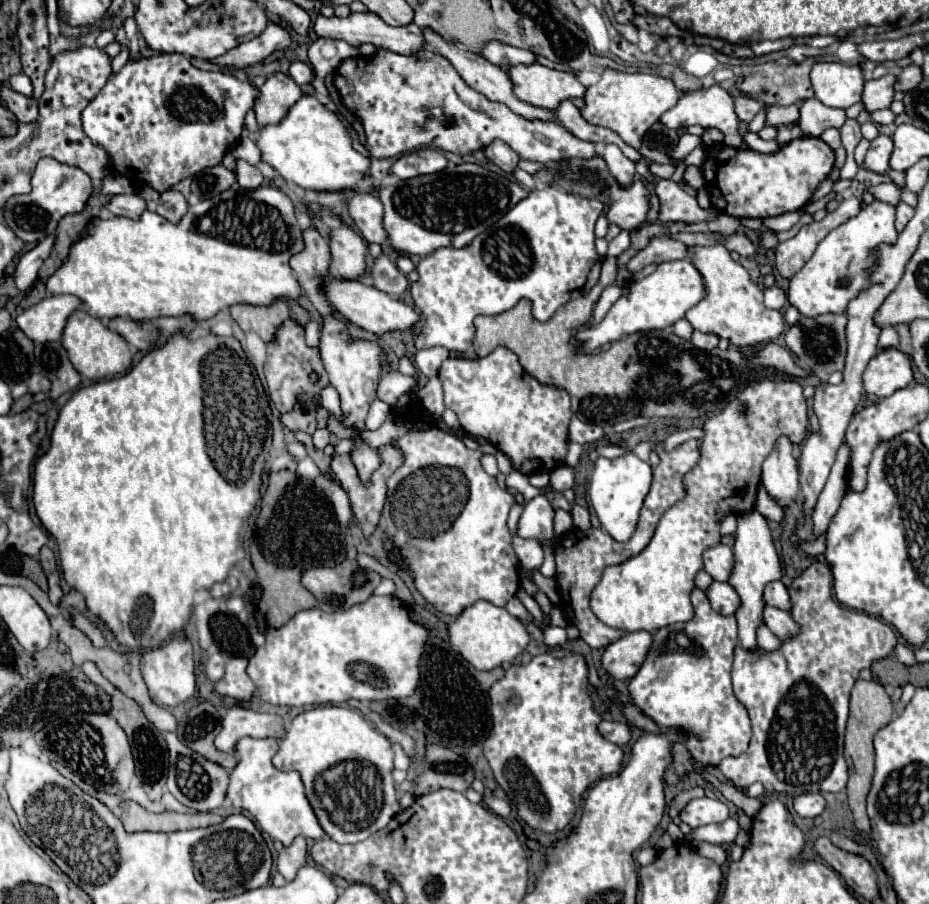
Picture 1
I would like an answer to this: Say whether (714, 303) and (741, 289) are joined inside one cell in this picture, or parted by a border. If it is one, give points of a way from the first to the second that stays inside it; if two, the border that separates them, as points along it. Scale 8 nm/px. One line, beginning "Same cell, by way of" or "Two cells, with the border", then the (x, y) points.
Same cell, by way of (728, 295)

